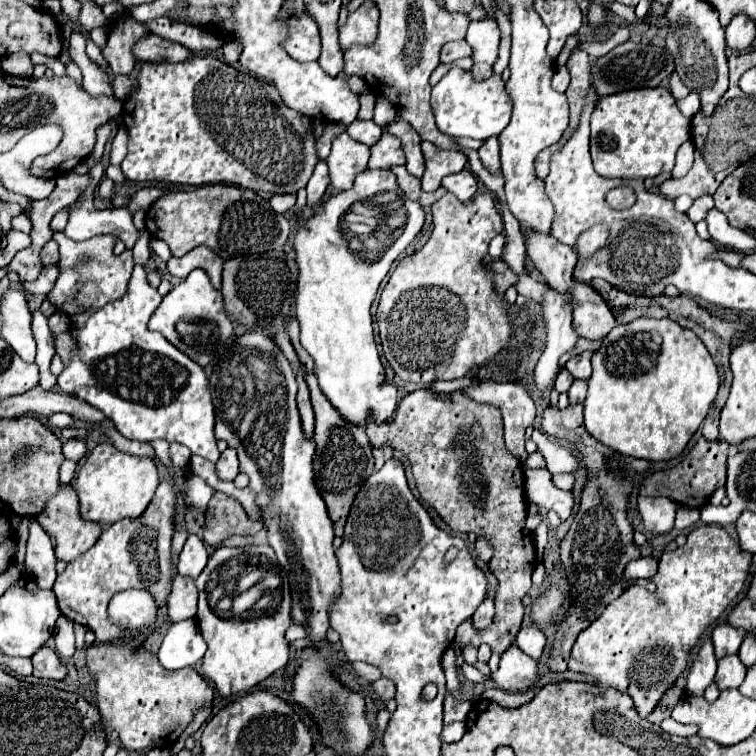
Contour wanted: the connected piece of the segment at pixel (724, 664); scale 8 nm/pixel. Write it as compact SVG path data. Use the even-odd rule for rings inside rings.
M737 654L725 656L725 658L719 660L719 668L717 668L715 682L717 682L719 690L737 688L737 686L741 686L743 678L745 678L745 672L747 672L747 668L743 666L743 662L739 660Z

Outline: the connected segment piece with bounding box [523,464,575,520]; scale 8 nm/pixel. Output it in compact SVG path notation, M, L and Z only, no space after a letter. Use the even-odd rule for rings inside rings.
M523 464L523 470L525 470L527 498L545 510L557 512L557 516L561 520L567 520L571 516L573 504L575 504L573 494L559 490L551 482L551 472L547 468L531 470L531 468L525 468L525 464Z

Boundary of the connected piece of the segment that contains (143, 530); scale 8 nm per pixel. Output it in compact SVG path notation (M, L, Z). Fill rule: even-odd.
M159 484L151 504L137 518L125 518L107 528L95 546L75 560L71 560L63 574L57 576L53 592L57 596L59 610L73 622L83 624L93 630L97 642L113 642L119 638L129 638L129 632L115 628L107 620L107 600L121 590L127 588L147 588L155 592L155 600L159 606L167 602L171 588L171 540L173 540L173 518L175 518L175 502L177 494L173 484Z

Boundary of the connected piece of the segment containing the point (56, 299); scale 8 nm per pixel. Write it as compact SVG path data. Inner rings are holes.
M55 232L53 240L59 244L59 252L61 252L59 266L63 268L53 288L53 306L67 312L73 324L83 324L83 320L91 316L91 312L99 310L103 304L117 300L119 296L123 296L123 292L127 292L127 280L131 278L133 272L133 260L131 260L131 252L123 252L121 256L113 254L113 246L115 246L113 234L93 236L89 240L75 242L67 238L63 232ZM79 256L91 258L91 262L83 264L79 262ZM71 302L77 304L77 308L71 308Z

